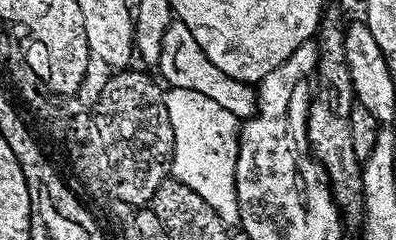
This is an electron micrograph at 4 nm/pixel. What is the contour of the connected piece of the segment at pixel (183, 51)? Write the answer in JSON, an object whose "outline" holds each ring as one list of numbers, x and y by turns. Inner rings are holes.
{"outline":[[172,20,165,29,157,69,161,71,170,88,198,91,199,94,215,100,219,107,226,108,239,121,249,120,257,112,256,90,248,82,231,79,229,75,223,74,219,67,215,67,191,35,191,31,181,21]]}

